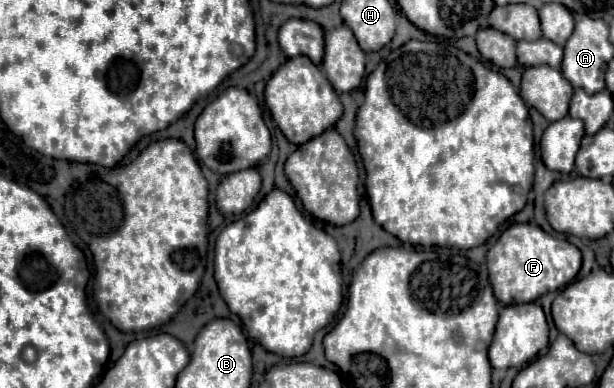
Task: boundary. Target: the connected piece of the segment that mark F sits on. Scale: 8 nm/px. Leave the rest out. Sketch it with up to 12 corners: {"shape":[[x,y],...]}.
{"shape":[[512,224],[486,254],[500,304],[570,284],[582,254],[536,224]]}

